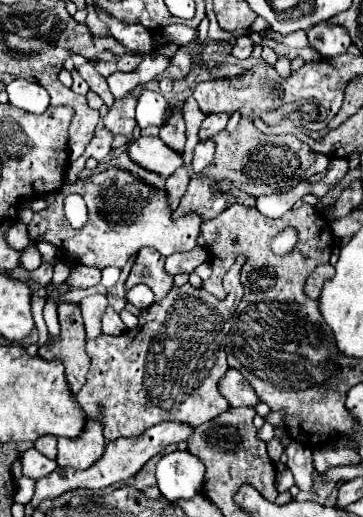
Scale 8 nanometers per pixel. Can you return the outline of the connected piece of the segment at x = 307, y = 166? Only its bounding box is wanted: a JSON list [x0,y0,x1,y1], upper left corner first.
[198,116,328,197]

